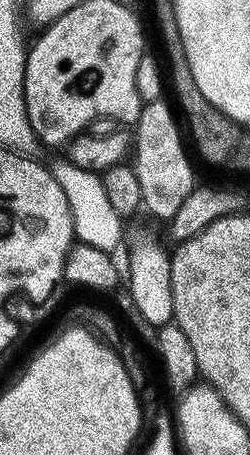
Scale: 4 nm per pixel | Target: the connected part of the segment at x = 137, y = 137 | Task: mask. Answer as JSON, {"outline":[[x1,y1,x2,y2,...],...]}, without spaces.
{"outline":[[167,100,148,102,140,109,139,121,133,126,133,165,137,180,141,180,142,209,164,220,174,216,181,204,185,204,185,196,197,185,179,126,175,123,173,106,172,110]]}

